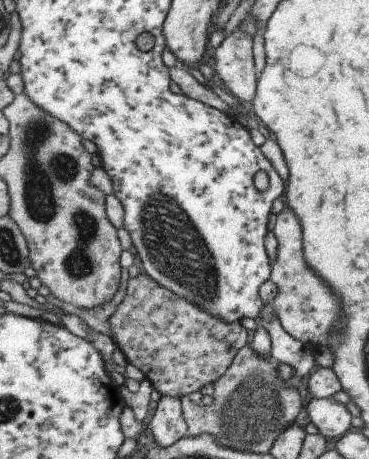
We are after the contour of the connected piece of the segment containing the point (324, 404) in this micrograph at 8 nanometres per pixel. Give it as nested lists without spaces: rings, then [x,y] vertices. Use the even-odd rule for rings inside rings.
[[[312,398],[308,404],[307,417],[324,439],[340,438],[351,427],[351,415],[344,405],[333,402],[331,398]]]

